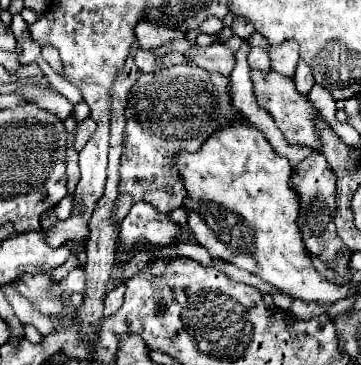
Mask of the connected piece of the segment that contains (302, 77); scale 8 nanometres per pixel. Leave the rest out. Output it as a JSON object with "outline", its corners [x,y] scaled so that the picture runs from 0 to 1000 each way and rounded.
{"outline":[[[828,164],[828,175],[823,175],[823,192],[817,192],[817,208],[812,208],[812,225],[817,225],[817,236],[823,236],[823,247],[828,247],[834,258],[850,258],[850,252],[861,247],[861,236],[873,230],[873,225],[867,225],[861,186],[856,186],[839,164]]]}

